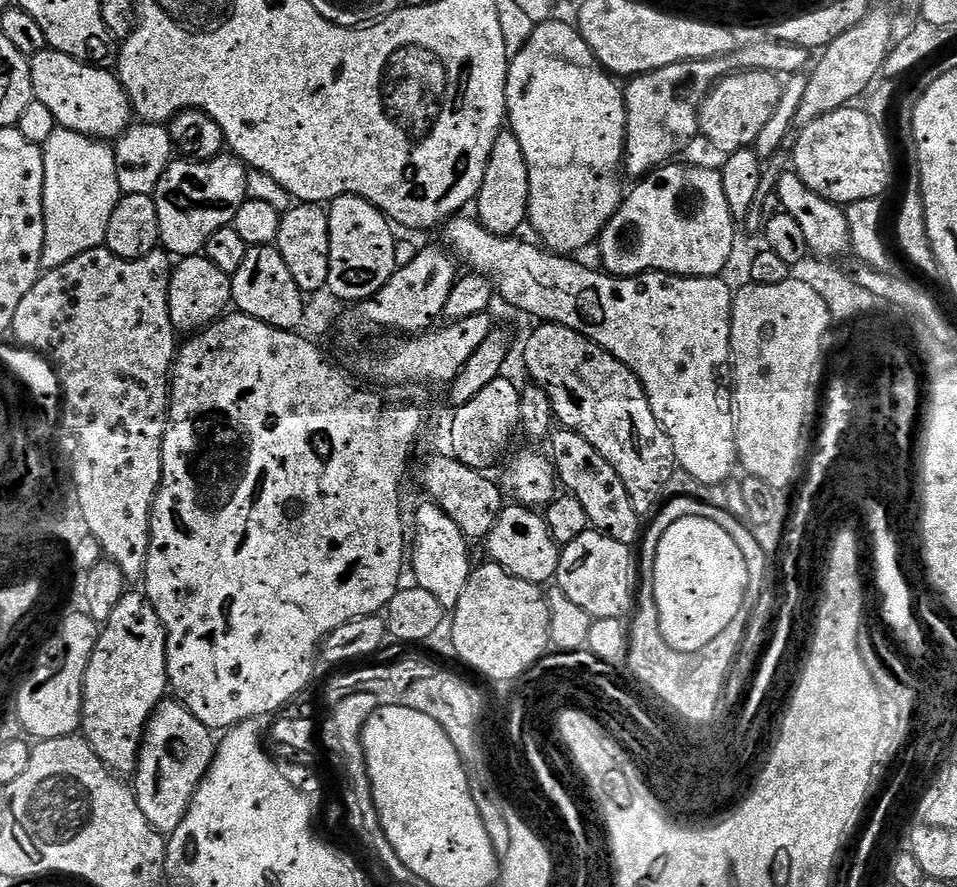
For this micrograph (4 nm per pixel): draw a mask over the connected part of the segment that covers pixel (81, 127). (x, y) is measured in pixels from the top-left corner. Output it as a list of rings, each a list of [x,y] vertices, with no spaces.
[[[51,50],[39,52],[37,56],[31,57],[30,63],[32,65],[32,85],[36,91],[35,99],[40,100],[42,106],[46,106],[46,110],[54,114],[59,127],[92,136],[95,140],[112,142],[127,132],[133,123],[134,113],[132,104],[128,101],[128,92],[124,89],[115,71],[107,72],[104,66],[75,60],[73,56]]]

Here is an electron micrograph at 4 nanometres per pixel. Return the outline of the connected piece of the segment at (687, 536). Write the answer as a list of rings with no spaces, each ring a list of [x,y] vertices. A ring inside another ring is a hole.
[[[682,518],[682,522],[674,522],[674,526],[662,534],[654,558],[654,598],[658,602],[662,638],[671,648],[679,652],[697,652],[710,646],[742,610],[747,593],[747,562],[734,538],[717,522],[706,518]]]

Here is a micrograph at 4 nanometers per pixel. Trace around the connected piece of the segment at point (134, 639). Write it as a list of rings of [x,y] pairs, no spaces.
[[[125,591],[122,602],[114,606],[114,614],[110,614],[108,621],[100,629],[100,637],[94,646],[94,654],[90,658],[90,666],[84,679],[82,735],[94,750],[94,754],[102,758],[104,765],[117,774],[135,772],[148,721],[169,692],[168,635],[162,626],[162,618],[158,618],[158,610],[154,610],[143,591]]]

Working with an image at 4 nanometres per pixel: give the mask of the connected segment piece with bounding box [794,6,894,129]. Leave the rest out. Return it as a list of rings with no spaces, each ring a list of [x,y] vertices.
[[[874,6],[869,9],[866,18],[858,26],[851,27],[837,41],[832,42],[828,48],[823,49],[823,52],[819,55],[821,58],[818,64],[816,66],[814,64],[809,73],[806,91],[802,96],[801,105],[798,106],[798,114],[795,115],[794,126],[797,129],[805,128],[810,122],[816,121],[818,117],[832,113],[836,109],[845,108],[848,100],[861,94],[870,80],[881,73],[893,38],[892,18],[889,12],[884,8]]]

